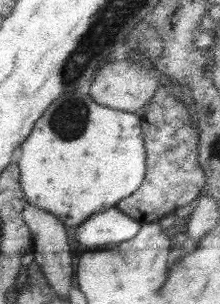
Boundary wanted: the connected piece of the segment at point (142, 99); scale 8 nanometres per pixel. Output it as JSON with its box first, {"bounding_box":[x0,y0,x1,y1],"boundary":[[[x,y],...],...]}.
{"bounding_box":[88,56,161,113],"boundary":[[[131,56],[120,61],[108,60],[97,72],[88,93],[99,104],[120,111],[135,113],[136,110],[150,102],[149,100],[155,96],[157,88],[161,86],[160,76],[157,76],[156,69],[153,67],[152,70],[149,70],[143,67],[143,63],[131,59]]]}

